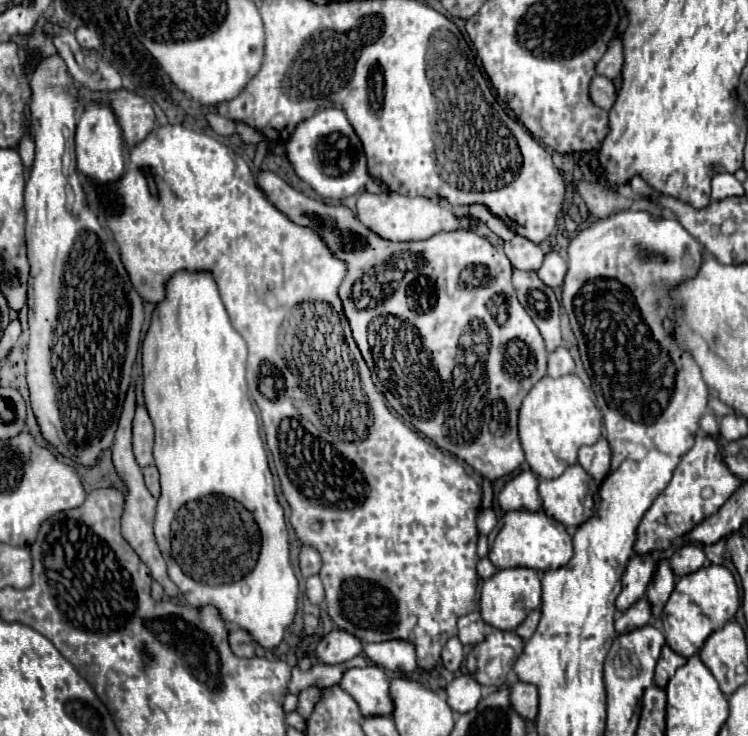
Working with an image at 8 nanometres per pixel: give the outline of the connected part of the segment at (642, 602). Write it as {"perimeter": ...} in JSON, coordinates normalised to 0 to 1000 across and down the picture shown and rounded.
{"perimeter":[[[856,813],[848,823],[842,823],[837,832],[832,832],[829,840],[824,840],[824,856],[848,856],[850,851],[864,851],[872,840],[872,826],[864,813]]]}

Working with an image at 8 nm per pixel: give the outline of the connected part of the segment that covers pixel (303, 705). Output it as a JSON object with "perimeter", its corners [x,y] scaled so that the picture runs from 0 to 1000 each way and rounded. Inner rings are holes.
{"perimeter":[[[412,932],[398,943],[398,970],[404,976],[414,976],[420,959],[428,954],[430,935],[428,932]]]}

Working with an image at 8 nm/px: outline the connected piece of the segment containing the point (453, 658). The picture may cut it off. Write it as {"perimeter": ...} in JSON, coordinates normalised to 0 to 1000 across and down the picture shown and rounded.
{"perimeter":[[[607,864],[596,872],[594,883],[591,883],[591,899],[602,913],[612,913],[620,897],[620,880],[615,875],[615,870]]]}

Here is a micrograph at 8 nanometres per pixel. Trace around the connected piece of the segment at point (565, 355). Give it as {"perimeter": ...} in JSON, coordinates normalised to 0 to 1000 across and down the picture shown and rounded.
{"perimeter":[[[743,473],[735,484],[733,484],[733,508],[746,514],[746,511],[754,511],[754,508],[765,508],[770,503],[770,495],[767,495],[767,486],[765,481],[759,478],[759,473]]]}

